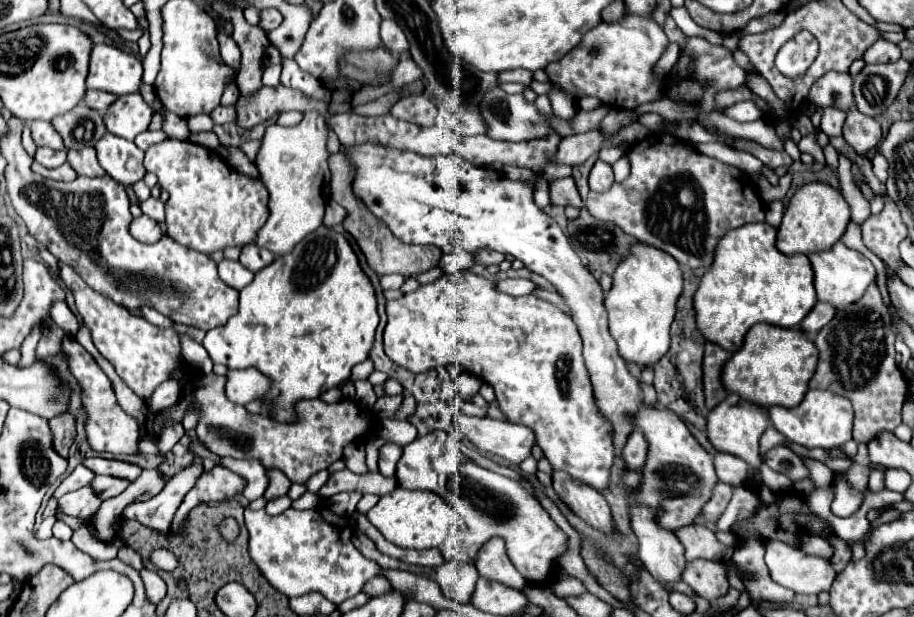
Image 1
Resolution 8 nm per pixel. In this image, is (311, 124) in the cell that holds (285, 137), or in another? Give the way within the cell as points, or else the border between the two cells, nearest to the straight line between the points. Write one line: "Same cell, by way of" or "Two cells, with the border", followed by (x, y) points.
Same cell, by way of (303, 140)

